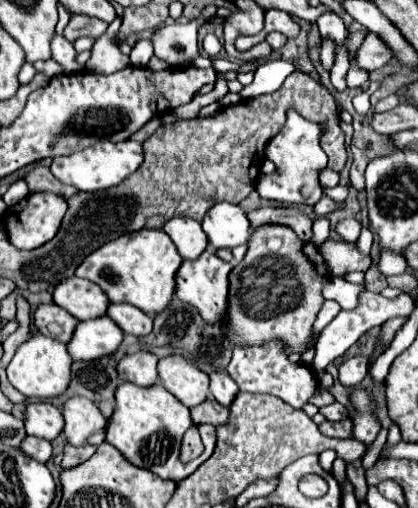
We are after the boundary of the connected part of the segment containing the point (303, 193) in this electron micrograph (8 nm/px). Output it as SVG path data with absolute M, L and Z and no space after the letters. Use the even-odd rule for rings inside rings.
M289 110L283 130L277 136L273 136L265 148L265 156L271 162L275 162L279 172L271 176L263 176L259 180L257 192L261 194L261 198L275 200L281 204L311 204L313 206L323 196L319 180L317 180L317 172L327 166L327 154L321 150L319 138L321 138L321 128L317 124L311 124L305 118L301 118L295 110Z

